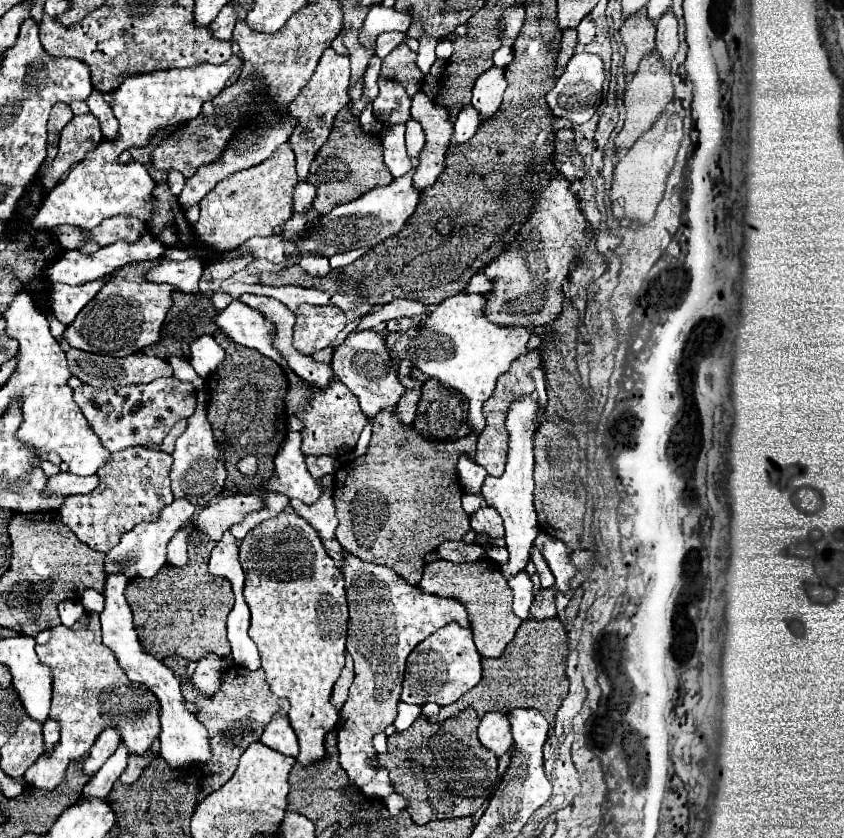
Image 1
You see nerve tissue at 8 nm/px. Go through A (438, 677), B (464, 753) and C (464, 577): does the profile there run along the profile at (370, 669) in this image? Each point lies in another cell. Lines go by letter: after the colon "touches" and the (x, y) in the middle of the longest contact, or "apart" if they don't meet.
A: touches (419, 642)
B: touches (387, 772)
C: touches (449, 598)

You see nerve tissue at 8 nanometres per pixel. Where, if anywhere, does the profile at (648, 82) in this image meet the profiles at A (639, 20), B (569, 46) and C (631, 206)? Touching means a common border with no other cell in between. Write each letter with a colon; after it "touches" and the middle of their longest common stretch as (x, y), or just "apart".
A: touches (639, 64)
B: apart
C: touches (642, 134)

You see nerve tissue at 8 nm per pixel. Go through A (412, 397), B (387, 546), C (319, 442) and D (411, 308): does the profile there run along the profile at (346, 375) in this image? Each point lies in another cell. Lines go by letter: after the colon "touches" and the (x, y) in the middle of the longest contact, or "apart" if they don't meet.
A: touches (401, 395)
B: touches (379, 411)
C: touches (355, 396)
D: touches (364, 330)

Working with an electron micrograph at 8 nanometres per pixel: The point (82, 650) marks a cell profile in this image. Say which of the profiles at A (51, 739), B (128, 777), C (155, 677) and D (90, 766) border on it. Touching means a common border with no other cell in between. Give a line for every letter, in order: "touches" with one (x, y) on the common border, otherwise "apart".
A: touches (59, 730)
B: touches (140, 755)
C: touches (128, 676)
D: touches (99, 735)

